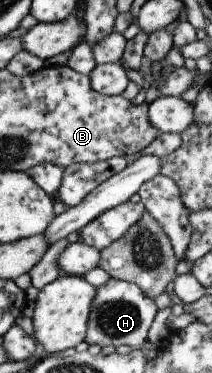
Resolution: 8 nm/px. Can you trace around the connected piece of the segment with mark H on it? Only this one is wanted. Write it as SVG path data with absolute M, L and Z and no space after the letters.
M109 278L104 285L96 287L94 301L90 305L88 313L86 335L84 342L90 346L118 347L126 345L132 349L138 349L147 340L147 333L158 309L150 297L134 283Z

